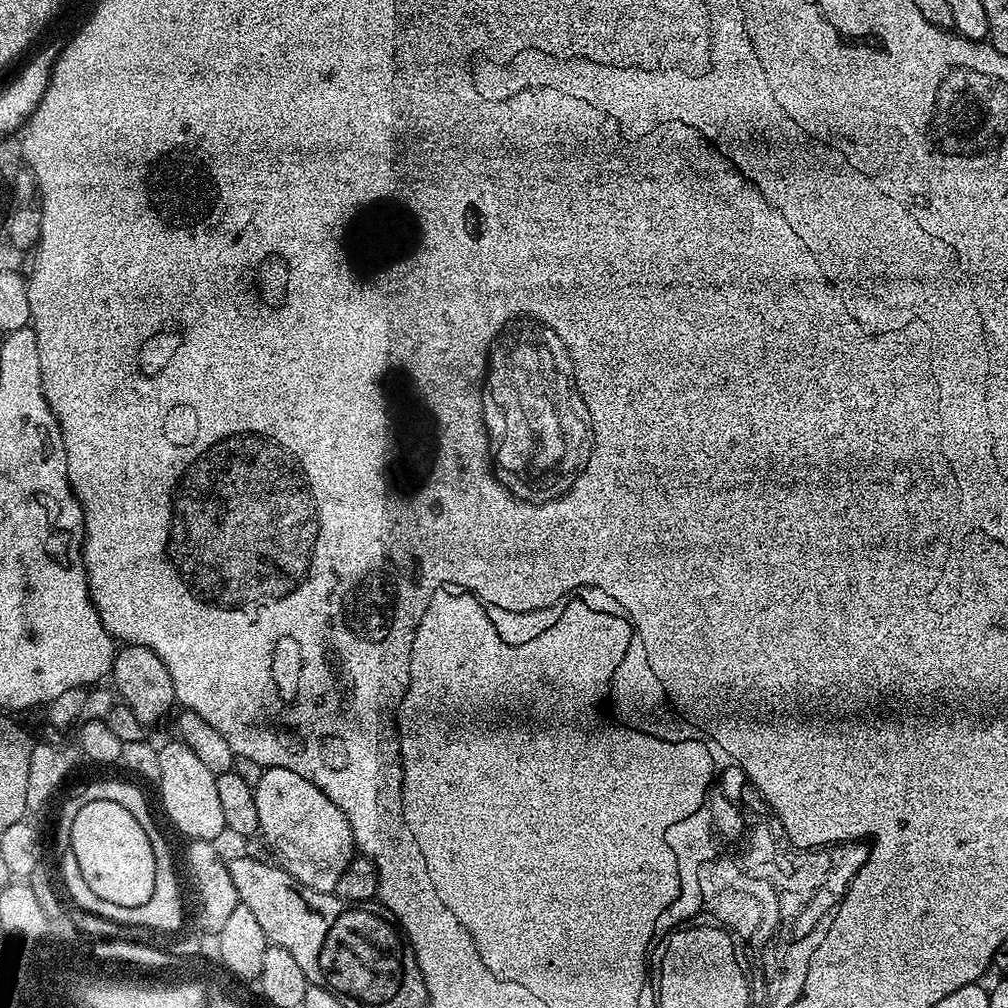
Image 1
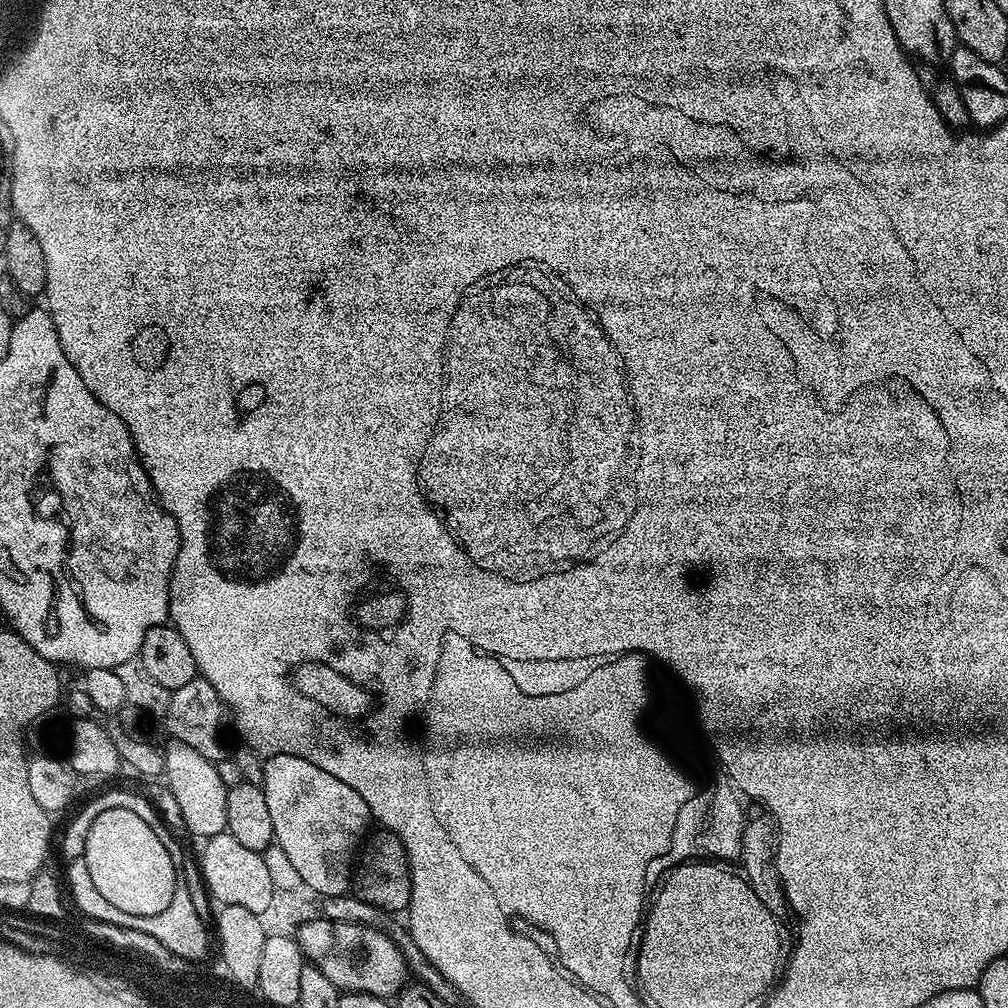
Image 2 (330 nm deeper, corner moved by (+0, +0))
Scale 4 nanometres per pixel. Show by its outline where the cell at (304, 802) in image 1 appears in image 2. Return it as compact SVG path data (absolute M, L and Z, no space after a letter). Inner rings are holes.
M278 754L264 760L262 787L270 818L274 821L274 844L286 852L298 870L303 887L320 898L347 893L354 880L354 857L370 825L370 813L366 802L362 802L362 794L358 794L358 790L350 790L346 782L338 782L334 774L326 774L326 770L314 766L314 762L306 762L306 758L298 758L294 754Z

